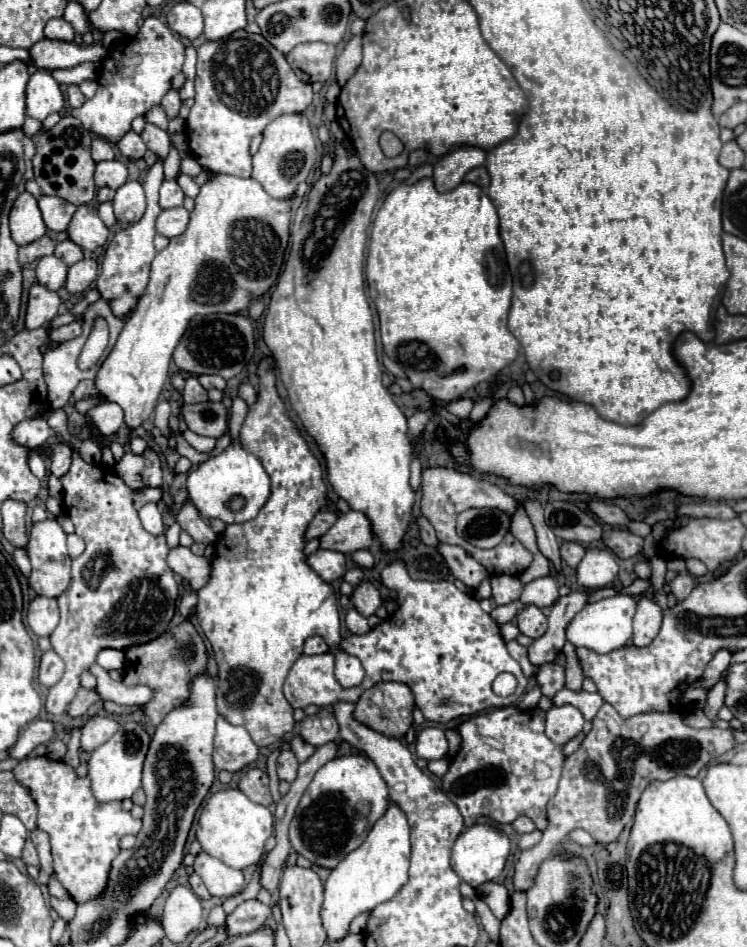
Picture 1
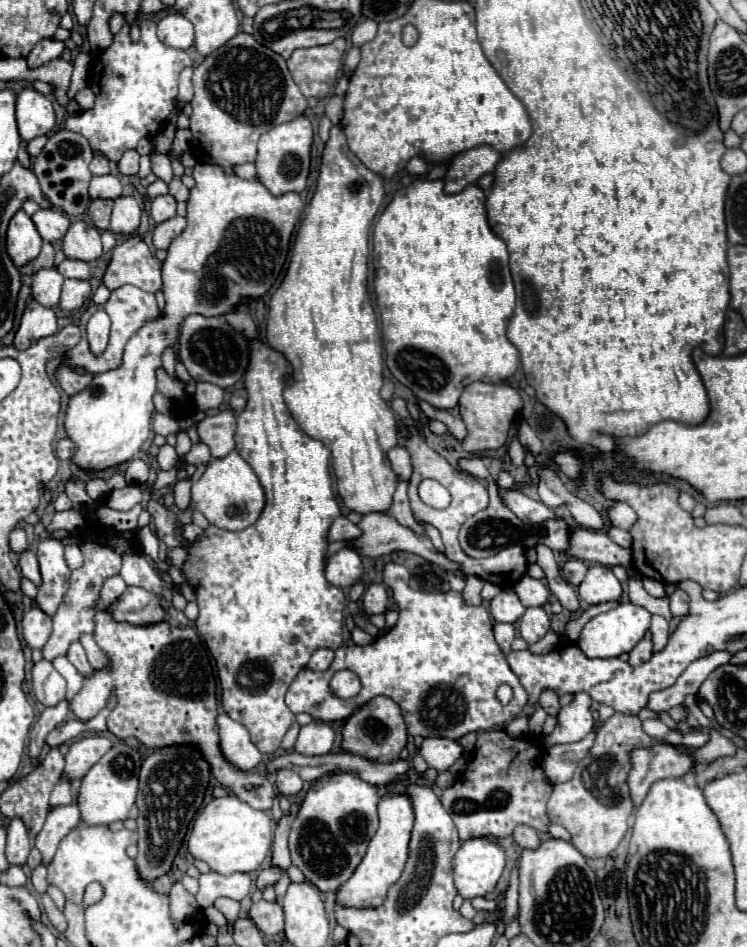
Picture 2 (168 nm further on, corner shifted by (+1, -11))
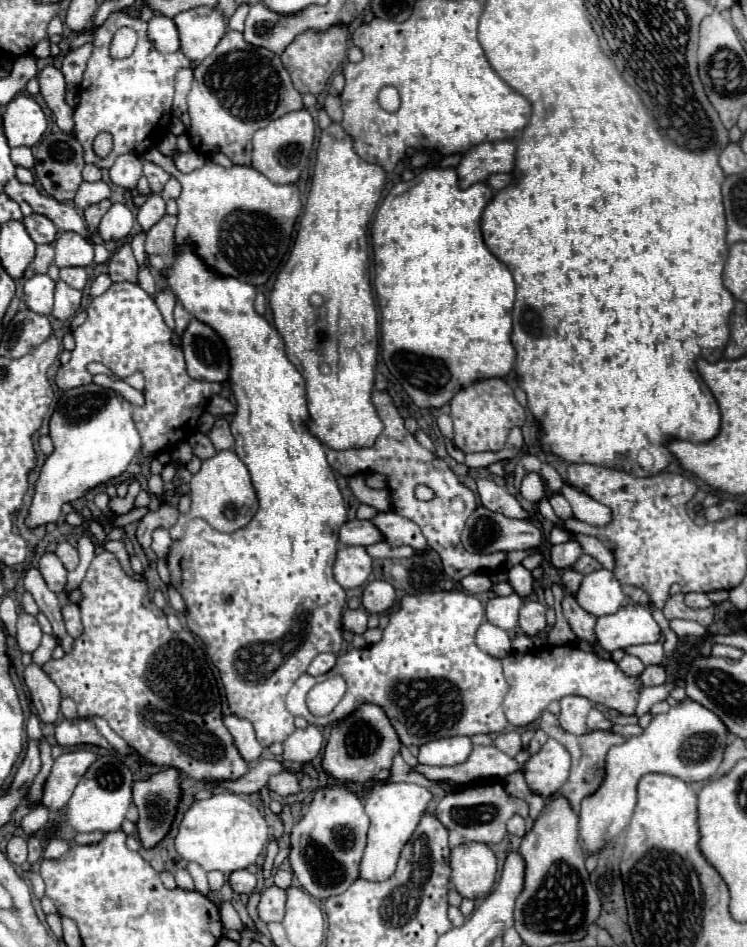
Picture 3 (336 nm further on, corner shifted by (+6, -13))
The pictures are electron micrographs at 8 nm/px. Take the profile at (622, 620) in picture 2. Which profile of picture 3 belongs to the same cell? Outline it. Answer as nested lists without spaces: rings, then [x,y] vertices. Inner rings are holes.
[[[642,604],[622,606],[616,614],[600,616],[596,622],[596,638],[608,652],[632,646],[652,644],[660,640],[660,626],[652,618],[650,610]]]

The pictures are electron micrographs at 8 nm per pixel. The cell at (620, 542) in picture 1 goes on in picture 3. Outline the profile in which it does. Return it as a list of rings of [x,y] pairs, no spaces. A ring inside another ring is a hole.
[[[574,540],[566,544],[556,544],[550,548],[550,564],[554,568],[570,568],[578,560],[580,554],[582,554],[582,548]]]

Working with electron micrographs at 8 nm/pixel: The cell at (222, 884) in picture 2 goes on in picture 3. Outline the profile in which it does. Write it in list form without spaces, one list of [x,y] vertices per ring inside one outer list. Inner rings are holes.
[[[238,870],[232,874],[230,884],[232,884],[234,892],[238,892],[238,894],[252,894],[256,888],[256,876],[248,870]]]

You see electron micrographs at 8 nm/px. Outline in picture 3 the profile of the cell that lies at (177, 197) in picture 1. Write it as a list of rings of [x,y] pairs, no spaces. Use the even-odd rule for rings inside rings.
[[[150,194],[148,196],[148,200],[144,202],[144,206],[136,214],[136,220],[138,220],[138,224],[142,226],[144,232],[150,230],[166,214],[164,208],[166,208],[166,204],[164,204],[164,200],[158,194]]]

